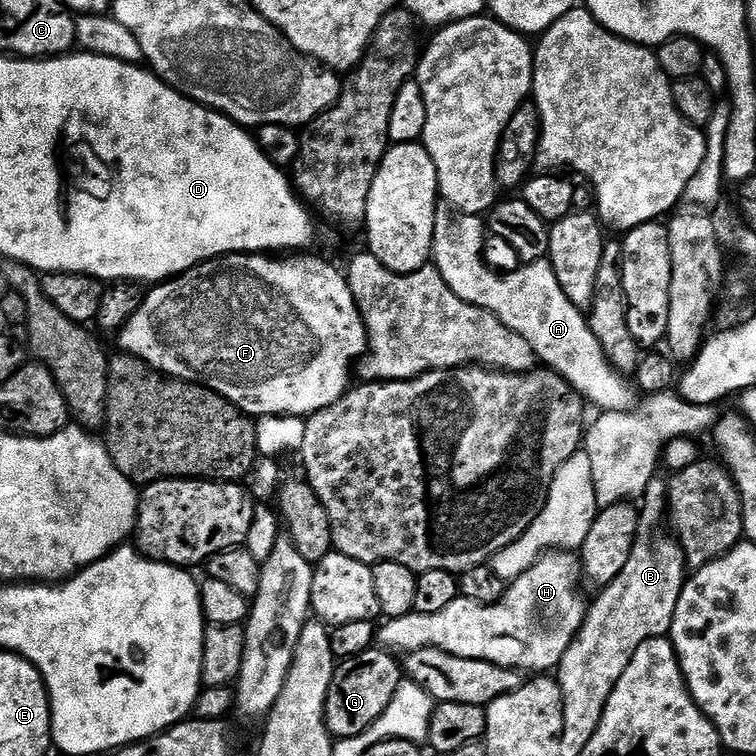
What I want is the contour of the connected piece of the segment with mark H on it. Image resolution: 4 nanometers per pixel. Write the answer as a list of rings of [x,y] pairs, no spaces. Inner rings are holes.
[[[555,551],[541,557],[529,572],[522,574],[517,580],[507,585],[504,596],[497,604],[479,604],[463,598],[450,602],[446,610],[438,610],[438,614],[422,614],[413,610],[405,616],[393,616],[385,619],[378,628],[379,647],[393,654],[407,654],[437,648],[462,658],[474,658],[494,662],[503,668],[515,668],[521,674],[548,674],[559,669],[566,650],[574,642],[588,615],[589,605],[584,604],[584,596],[580,593],[582,585],[582,565],[572,552]]]

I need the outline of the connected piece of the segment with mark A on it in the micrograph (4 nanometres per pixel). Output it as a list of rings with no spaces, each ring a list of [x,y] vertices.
[[[442,206],[436,211],[434,218],[434,242],[432,243],[432,260],[434,266],[446,278],[446,286],[462,298],[462,302],[470,302],[490,314],[494,314],[514,334],[522,334],[526,342],[536,351],[537,361],[556,372],[570,385],[575,392],[579,392],[589,405],[597,404],[600,412],[630,412],[637,407],[638,396],[631,388],[629,381],[621,376],[618,370],[606,358],[598,338],[594,338],[594,330],[590,330],[588,318],[585,313],[579,312],[566,298],[562,286],[558,286],[558,274],[554,274],[552,265],[547,260],[539,260],[533,264],[523,265],[511,276],[508,272],[495,272],[484,261],[484,236],[486,237],[486,224],[479,216],[471,216],[459,212],[457,208]]]

